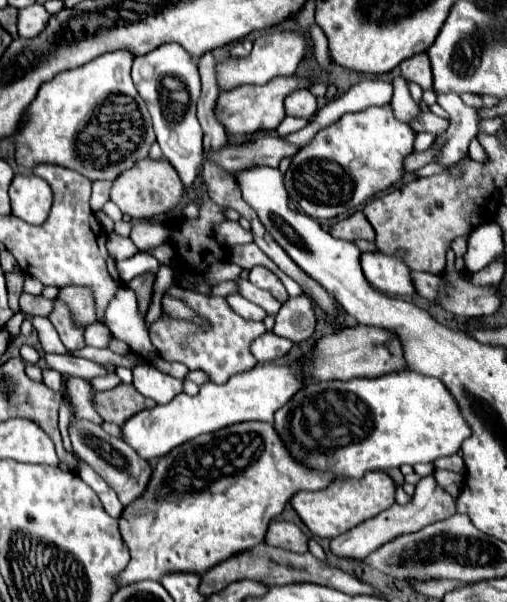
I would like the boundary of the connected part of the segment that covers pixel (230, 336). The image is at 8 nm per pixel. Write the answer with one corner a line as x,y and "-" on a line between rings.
171,286
169,292
175,298
183,298
203,318
209,318
211,326
207,330
203,330
203,328
195,328
193,324
161,316
149,328
149,334
151,334
153,346
163,356
163,360
167,360
167,362
183,362
185,366
189,366
189,370
201,368
201,370
205,370
209,374
211,382
215,382
215,384
223,384
233,374
251,370
257,364
255,356
251,356
249,346
257,336
261,336
265,332
263,322
253,322
253,320
241,318
237,312
233,312
233,308
221,296
209,296
207,298
207,296
199,296
195,292
177,288
177,286

